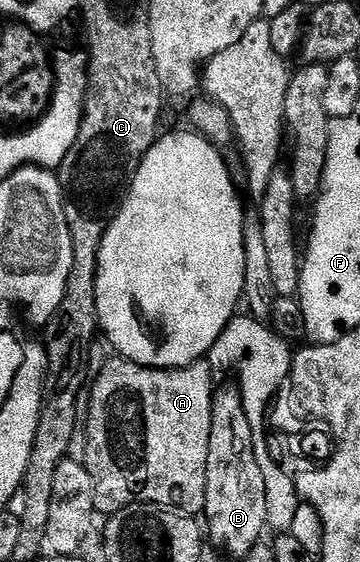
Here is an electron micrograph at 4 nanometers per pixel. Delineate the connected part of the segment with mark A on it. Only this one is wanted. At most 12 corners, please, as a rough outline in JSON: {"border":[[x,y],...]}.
{"border":[[104,361],[98,513],[205,511],[213,372]]}

